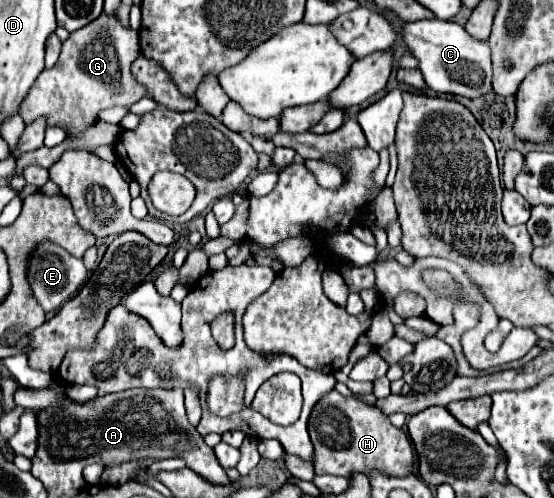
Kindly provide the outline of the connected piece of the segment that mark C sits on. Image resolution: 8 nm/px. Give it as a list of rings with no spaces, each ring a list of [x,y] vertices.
[[[428,19],[406,23],[404,41],[412,55],[420,61],[420,71],[426,85],[438,95],[460,95],[478,99],[492,93],[492,49],[488,41],[470,37],[470,33],[456,21]]]

